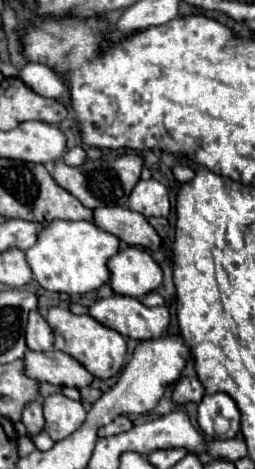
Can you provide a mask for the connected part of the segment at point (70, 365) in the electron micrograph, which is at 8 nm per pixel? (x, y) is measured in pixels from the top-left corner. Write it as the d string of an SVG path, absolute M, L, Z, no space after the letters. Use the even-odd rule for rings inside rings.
M55 349L45 353L29 351L25 355L25 373L39 383L47 381L51 385L65 385L75 389L85 389L93 383L93 375L77 359Z

